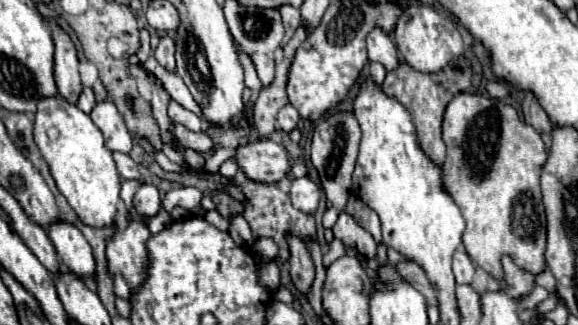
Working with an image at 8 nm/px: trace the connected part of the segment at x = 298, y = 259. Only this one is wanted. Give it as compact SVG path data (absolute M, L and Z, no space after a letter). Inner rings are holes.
M286 235L286 241L290 245L290 277L298 293L306 295L314 281L314 263L310 251L304 245L304 241L296 235Z

